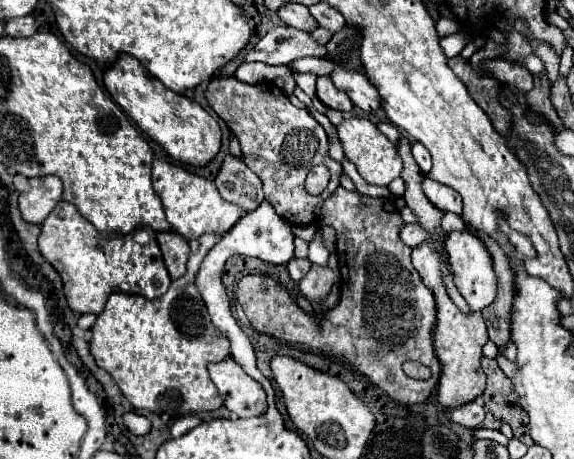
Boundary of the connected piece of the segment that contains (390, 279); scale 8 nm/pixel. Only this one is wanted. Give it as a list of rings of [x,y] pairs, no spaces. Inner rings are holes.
[[[340,186],[322,204],[320,224],[330,224],[338,236],[336,248],[342,276],[340,302],[322,320],[316,320],[290,298],[282,284],[270,276],[248,274],[238,280],[236,298],[244,308],[250,326],[278,340],[302,344],[310,350],[320,350],[330,358],[346,360],[394,402],[408,406],[426,402],[440,378],[440,362],[434,354],[438,312],[432,292],[424,286],[418,270],[412,266],[410,246],[398,236],[402,218],[394,200],[362,196]],[[406,360],[426,364],[432,370],[432,376],[424,382],[408,378],[402,372]]]

